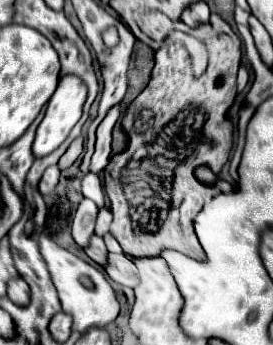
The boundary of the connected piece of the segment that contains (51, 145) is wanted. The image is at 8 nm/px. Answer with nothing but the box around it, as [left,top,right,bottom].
[31,75,87,159]

